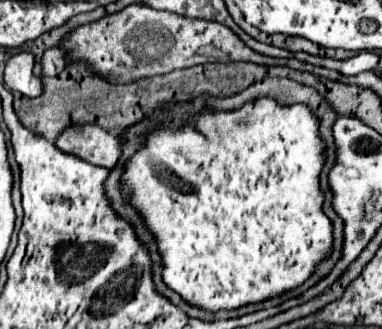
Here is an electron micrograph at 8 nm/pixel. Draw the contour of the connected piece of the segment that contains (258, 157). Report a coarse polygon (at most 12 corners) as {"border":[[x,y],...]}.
{"border":[[261,98],[157,130],[123,188],[209,310],[331,252],[323,142]]}

